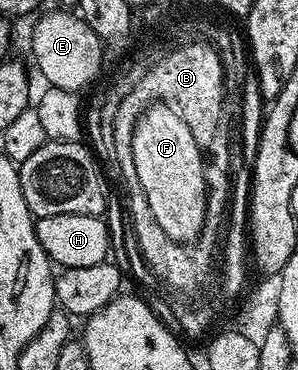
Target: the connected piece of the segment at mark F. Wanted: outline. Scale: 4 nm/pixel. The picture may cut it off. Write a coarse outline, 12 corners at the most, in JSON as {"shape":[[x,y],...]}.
{"shape":[[168,104],[135,126],[132,155],[157,228],[205,226],[203,149]]}

